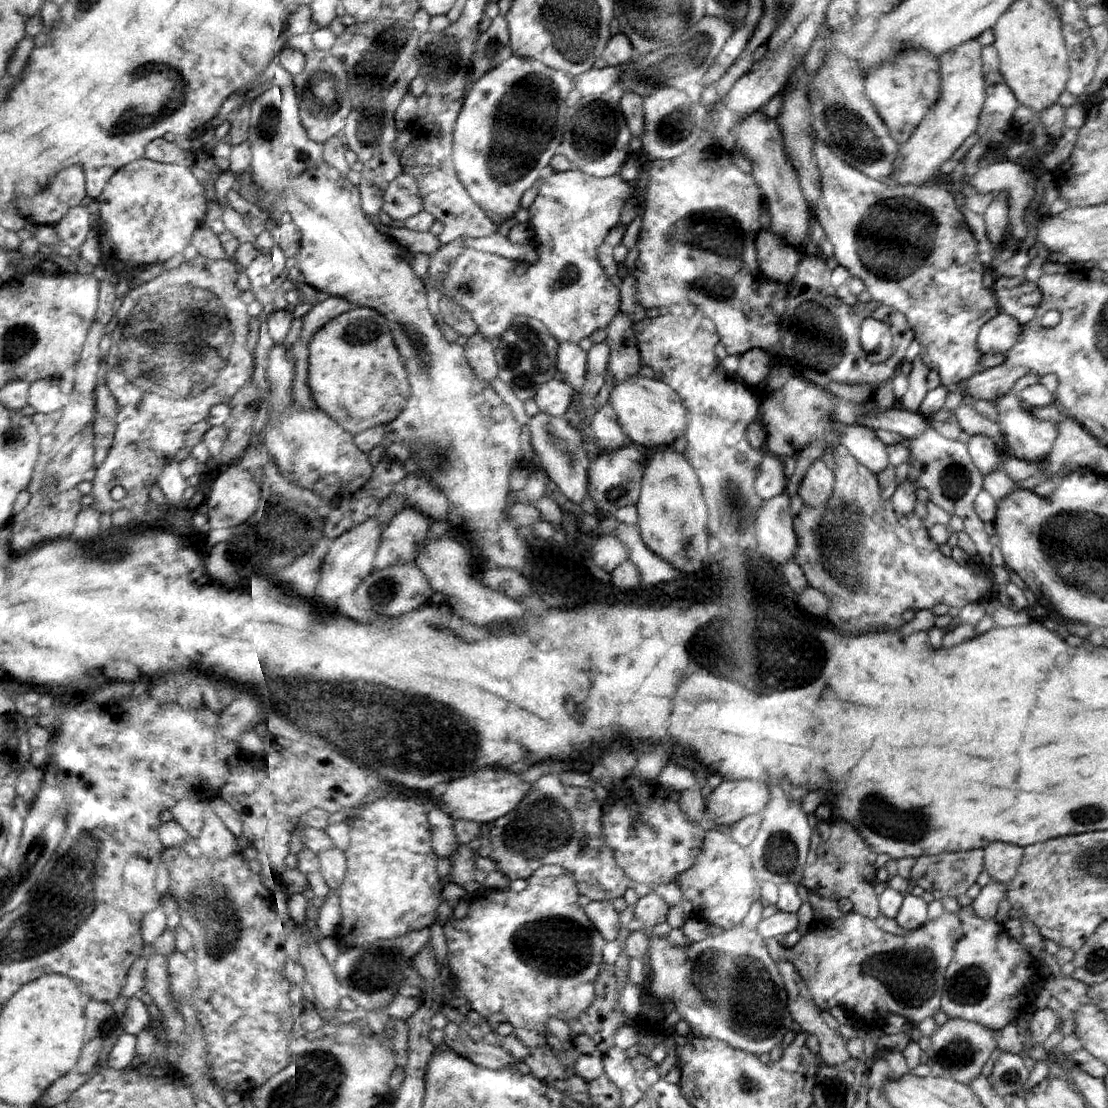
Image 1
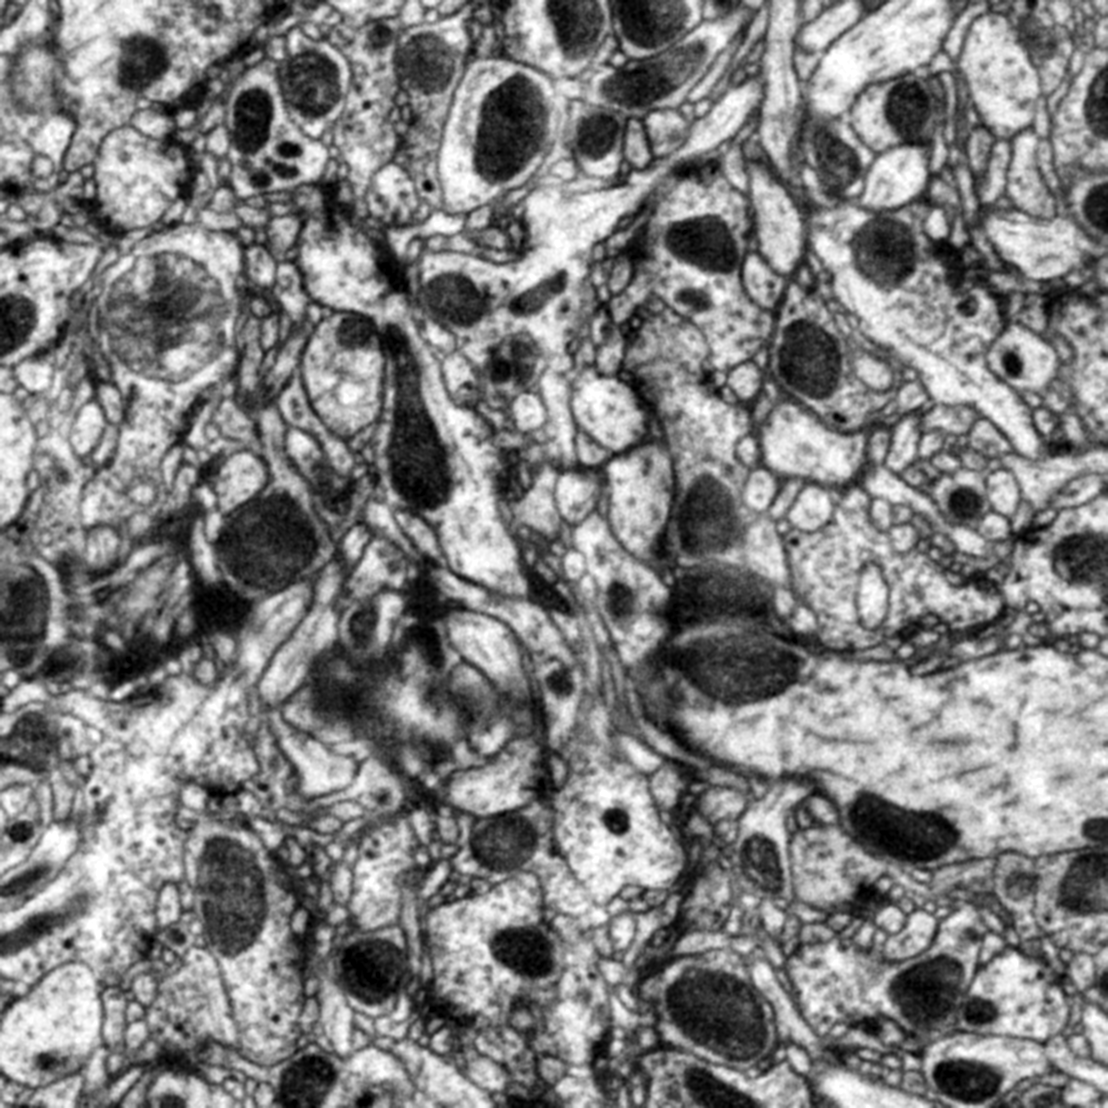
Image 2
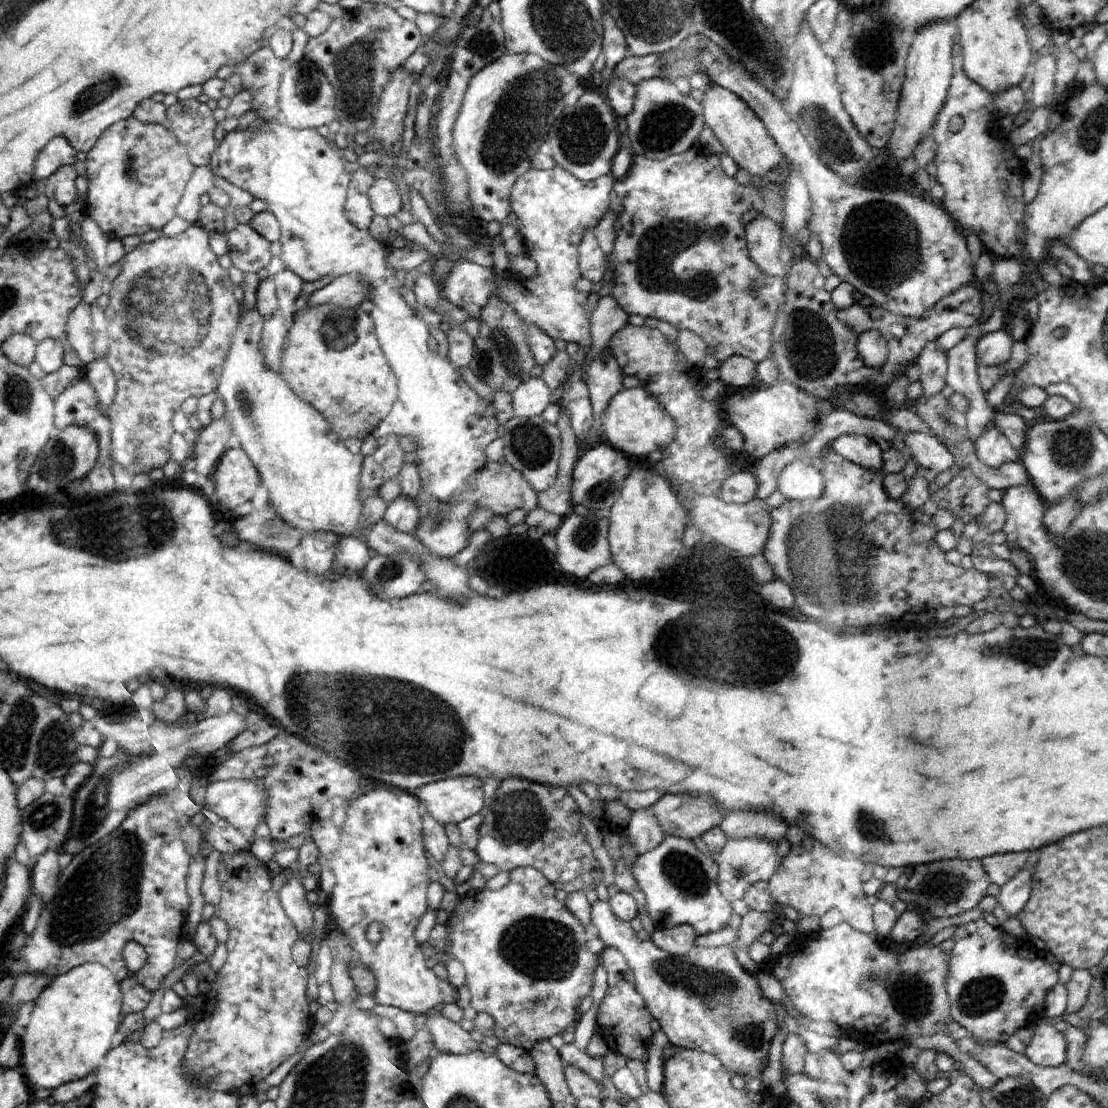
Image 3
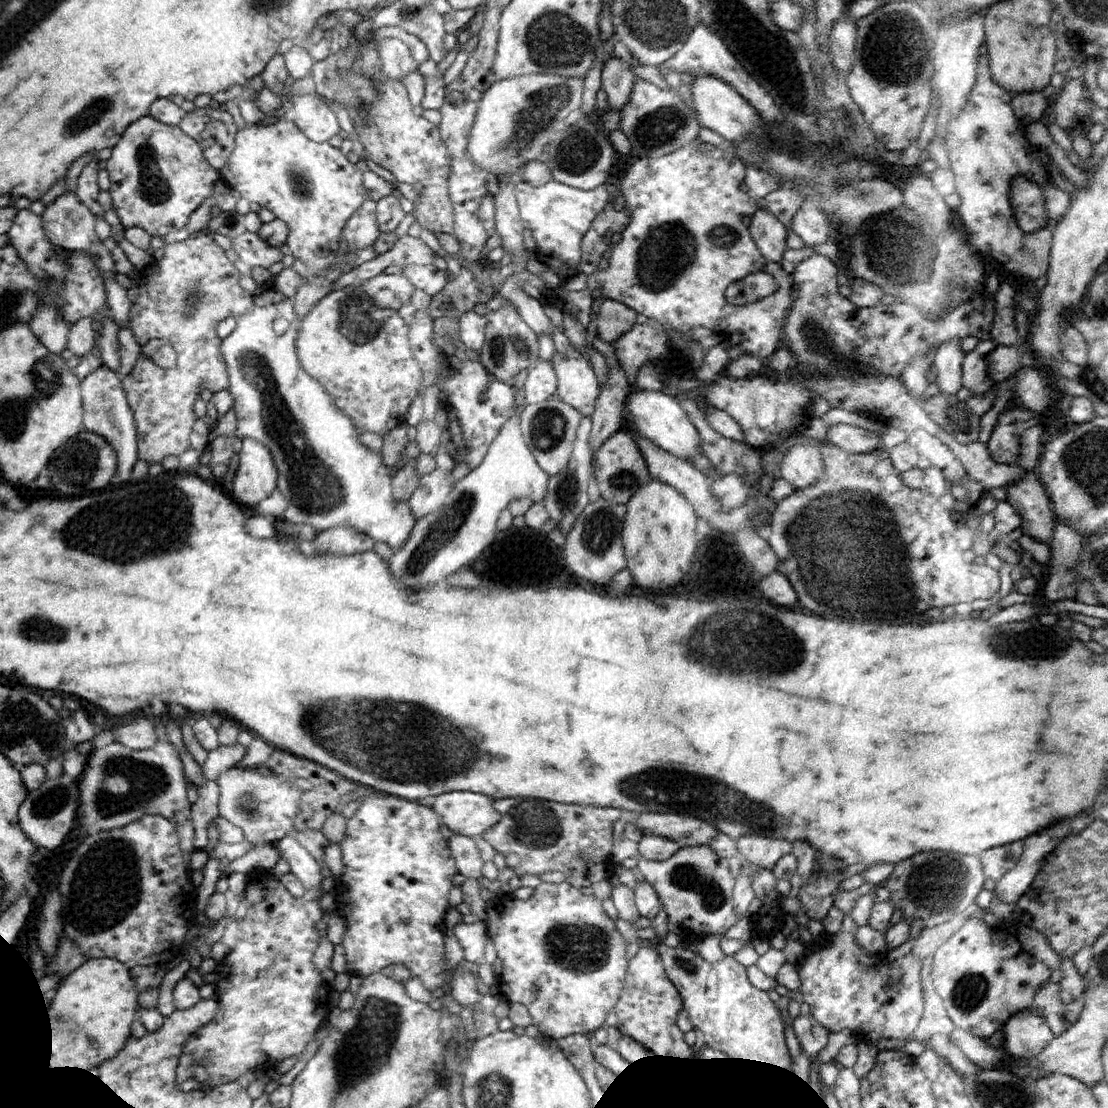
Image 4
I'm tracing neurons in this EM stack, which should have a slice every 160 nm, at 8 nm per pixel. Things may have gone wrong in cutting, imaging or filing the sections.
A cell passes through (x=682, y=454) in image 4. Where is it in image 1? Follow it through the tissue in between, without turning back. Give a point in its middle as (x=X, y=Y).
(x=650, y=412)

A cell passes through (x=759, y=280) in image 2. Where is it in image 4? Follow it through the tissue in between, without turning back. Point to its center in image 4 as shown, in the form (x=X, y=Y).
(x=769, y=232)

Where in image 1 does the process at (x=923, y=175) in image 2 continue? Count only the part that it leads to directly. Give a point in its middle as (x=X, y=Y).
(x=953, y=118)

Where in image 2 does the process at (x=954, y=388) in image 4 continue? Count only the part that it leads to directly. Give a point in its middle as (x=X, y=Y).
(x=906, y=435)

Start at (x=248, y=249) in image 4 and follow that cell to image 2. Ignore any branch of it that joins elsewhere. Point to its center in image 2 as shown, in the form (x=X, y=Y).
(x=261, y=267)

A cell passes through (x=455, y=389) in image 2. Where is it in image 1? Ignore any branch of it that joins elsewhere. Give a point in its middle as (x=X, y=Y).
(x=480, y=352)

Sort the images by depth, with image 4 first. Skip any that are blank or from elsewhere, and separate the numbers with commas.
4, 3, 1, 2

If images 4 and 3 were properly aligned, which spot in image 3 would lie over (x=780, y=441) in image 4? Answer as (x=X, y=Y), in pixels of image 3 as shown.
(x=773, y=444)

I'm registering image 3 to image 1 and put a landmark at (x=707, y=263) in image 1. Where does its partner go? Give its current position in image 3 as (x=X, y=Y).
(x=691, y=267)

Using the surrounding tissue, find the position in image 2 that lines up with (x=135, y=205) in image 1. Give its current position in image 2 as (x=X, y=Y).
(x=125, y=174)

